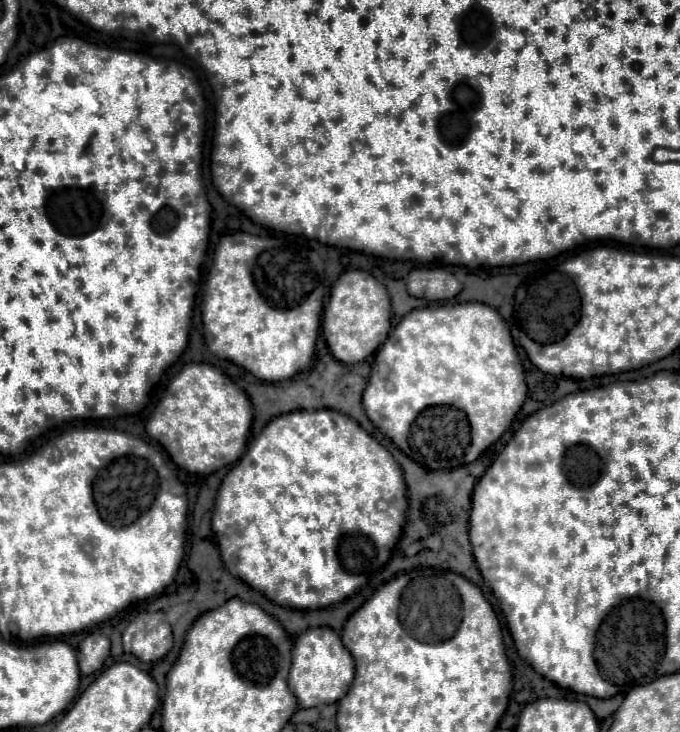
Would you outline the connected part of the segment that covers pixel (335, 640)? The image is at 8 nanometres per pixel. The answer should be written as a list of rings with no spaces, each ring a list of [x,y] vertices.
[[[329,627],[307,629],[295,639],[289,687],[291,687],[293,695],[299,699],[299,707],[309,709],[309,707],[317,707],[317,705],[337,703],[351,689],[353,675],[355,675],[353,657],[343,647],[341,637],[333,629],[329,629]]]

